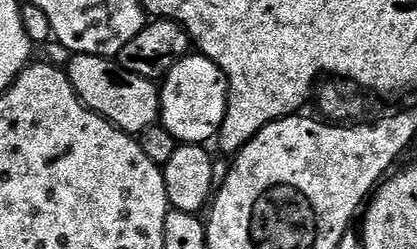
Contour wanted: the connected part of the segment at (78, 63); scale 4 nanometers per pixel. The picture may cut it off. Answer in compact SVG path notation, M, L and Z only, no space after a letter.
M78 53L71 60L72 62L66 65L66 72L85 109L89 109L91 113L97 113L99 117L103 117L105 121L109 121L111 125L115 125L117 129L129 135L139 135L151 125L157 124L160 115L160 90L157 82L147 81L145 77L126 71L112 59Z

